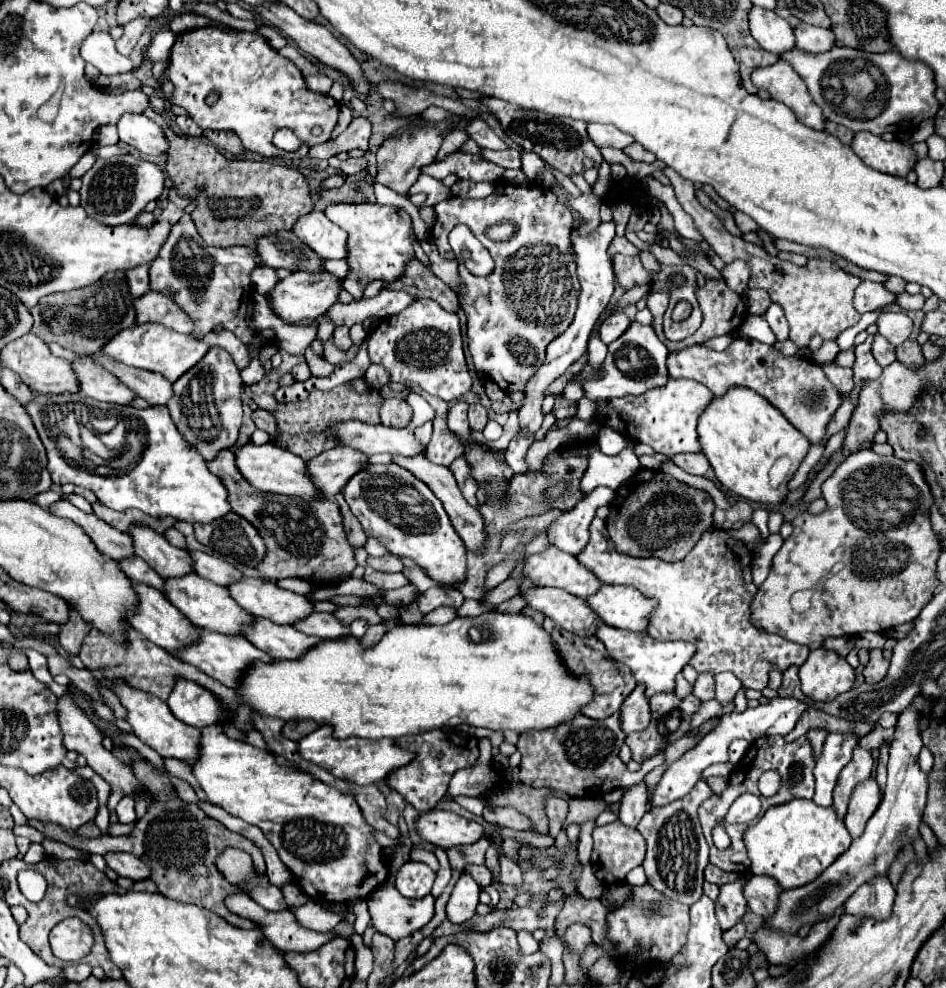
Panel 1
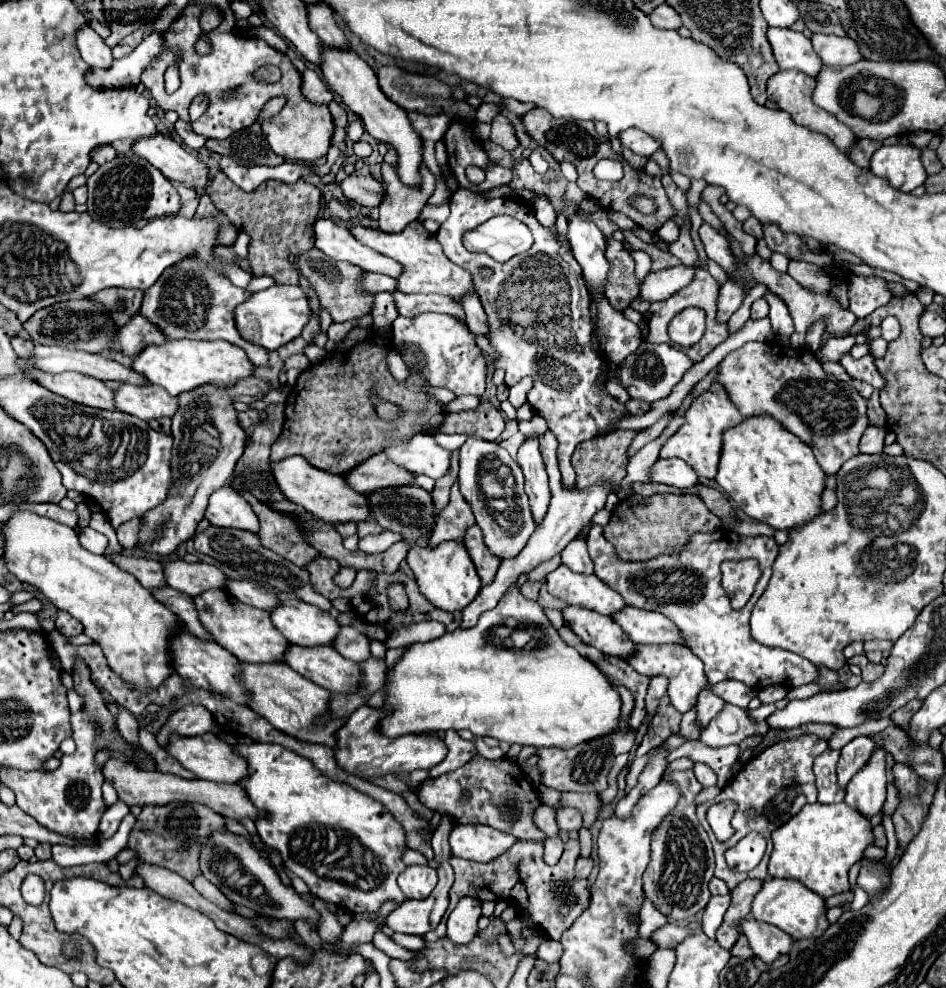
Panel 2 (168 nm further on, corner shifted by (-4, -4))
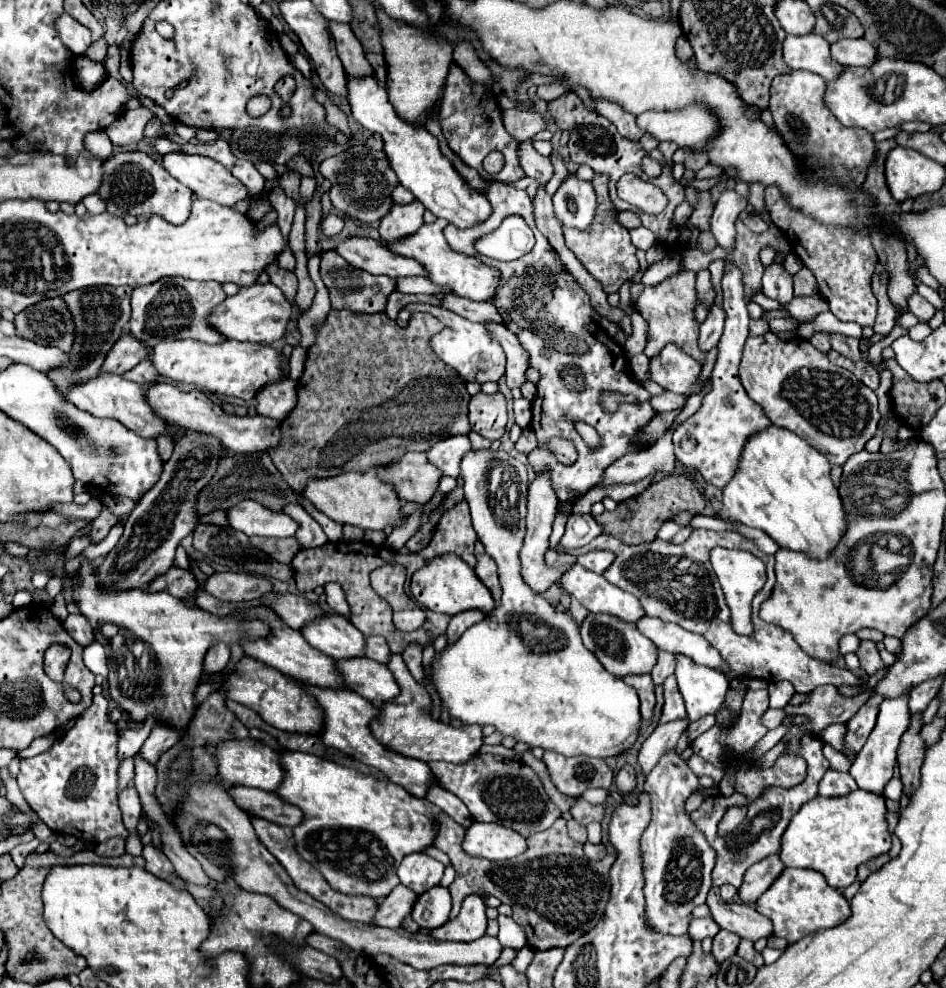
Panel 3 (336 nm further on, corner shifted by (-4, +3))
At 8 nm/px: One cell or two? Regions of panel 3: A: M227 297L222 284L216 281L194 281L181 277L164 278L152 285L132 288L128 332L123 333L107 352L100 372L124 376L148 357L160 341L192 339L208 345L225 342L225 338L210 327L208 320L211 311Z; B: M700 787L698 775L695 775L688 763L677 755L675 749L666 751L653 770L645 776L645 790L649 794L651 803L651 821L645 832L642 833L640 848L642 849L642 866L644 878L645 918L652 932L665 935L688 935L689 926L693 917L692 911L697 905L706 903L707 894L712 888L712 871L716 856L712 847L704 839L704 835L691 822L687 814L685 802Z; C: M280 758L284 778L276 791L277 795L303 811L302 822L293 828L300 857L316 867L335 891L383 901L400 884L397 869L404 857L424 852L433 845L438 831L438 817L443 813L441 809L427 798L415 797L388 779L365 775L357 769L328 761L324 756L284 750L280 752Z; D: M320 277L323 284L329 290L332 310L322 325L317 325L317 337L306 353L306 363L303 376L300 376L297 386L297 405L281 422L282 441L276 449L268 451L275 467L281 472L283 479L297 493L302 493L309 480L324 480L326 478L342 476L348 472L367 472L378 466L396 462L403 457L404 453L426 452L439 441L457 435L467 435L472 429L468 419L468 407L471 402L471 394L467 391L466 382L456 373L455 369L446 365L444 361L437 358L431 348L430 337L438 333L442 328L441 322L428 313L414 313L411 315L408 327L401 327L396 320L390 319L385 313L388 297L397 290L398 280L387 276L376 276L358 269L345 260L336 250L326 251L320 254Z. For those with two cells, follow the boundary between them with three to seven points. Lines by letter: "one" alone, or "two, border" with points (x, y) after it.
A: two, border (127, 333), (140, 340), (149, 352)
B: one
C: one
D: two, border (332, 310), (347, 309), (359, 313), (384, 312)

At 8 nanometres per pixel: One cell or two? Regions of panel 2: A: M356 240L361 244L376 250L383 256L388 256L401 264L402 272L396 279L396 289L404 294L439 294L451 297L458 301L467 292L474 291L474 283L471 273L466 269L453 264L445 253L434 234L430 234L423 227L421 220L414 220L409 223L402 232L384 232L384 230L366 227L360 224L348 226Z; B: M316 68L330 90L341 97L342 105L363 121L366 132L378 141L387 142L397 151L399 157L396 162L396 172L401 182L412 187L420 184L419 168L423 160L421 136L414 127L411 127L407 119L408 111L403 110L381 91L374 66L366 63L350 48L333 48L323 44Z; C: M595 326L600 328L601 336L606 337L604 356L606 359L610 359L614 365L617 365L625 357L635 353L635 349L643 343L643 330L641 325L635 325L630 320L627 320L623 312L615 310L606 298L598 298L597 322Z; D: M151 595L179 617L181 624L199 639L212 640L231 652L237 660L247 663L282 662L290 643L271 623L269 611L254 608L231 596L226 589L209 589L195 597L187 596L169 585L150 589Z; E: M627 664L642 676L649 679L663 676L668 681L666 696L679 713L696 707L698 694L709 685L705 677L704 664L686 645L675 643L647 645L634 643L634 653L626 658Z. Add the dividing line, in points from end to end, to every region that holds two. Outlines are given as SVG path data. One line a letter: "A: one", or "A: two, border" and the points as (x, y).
A: one
B: one
C: one
D: two, border (193, 597), (192, 600), (198, 622), (212, 639)
E: one

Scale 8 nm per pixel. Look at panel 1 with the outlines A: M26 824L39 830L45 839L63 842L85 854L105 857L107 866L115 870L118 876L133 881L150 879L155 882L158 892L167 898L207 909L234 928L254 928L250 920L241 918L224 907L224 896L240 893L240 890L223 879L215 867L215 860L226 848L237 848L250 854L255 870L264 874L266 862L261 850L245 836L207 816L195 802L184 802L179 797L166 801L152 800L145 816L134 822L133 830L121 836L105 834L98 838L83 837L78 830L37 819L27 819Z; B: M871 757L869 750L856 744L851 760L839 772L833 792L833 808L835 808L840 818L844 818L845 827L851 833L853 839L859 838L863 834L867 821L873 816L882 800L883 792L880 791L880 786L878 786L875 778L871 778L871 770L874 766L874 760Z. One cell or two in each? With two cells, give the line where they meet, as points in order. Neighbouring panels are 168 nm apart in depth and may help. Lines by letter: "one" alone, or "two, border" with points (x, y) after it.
A: two, border (104, 856), (109, 851), (127, 852), (137, 855), (149, 866), (151, 870), (150, 878)
B: two, border (870, 777), (857, 783), (850, 792), (844, 817)

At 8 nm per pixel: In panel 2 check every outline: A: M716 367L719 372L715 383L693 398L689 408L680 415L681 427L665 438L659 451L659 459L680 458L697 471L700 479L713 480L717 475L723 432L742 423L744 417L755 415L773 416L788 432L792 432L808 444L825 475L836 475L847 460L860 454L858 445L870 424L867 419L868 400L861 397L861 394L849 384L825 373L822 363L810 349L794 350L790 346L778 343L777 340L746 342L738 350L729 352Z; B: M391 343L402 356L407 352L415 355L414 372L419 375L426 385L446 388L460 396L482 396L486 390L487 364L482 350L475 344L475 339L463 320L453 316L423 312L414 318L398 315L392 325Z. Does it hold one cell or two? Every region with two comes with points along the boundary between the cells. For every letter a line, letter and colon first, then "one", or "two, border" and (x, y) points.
A: two, border (715, 383), (721, 386), (728, 399), (744, 416)
B: one

